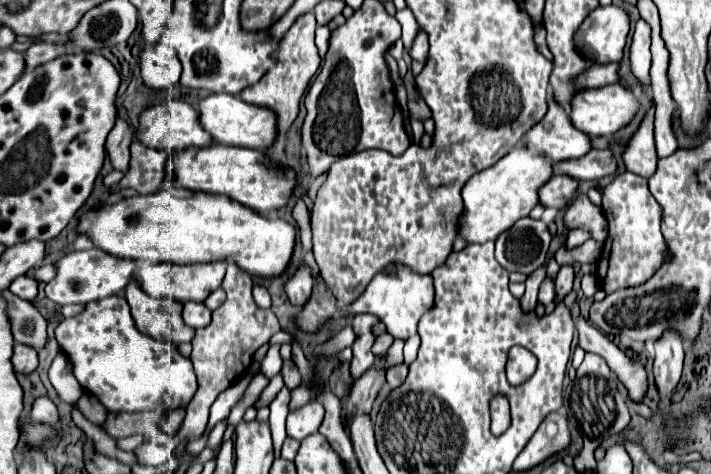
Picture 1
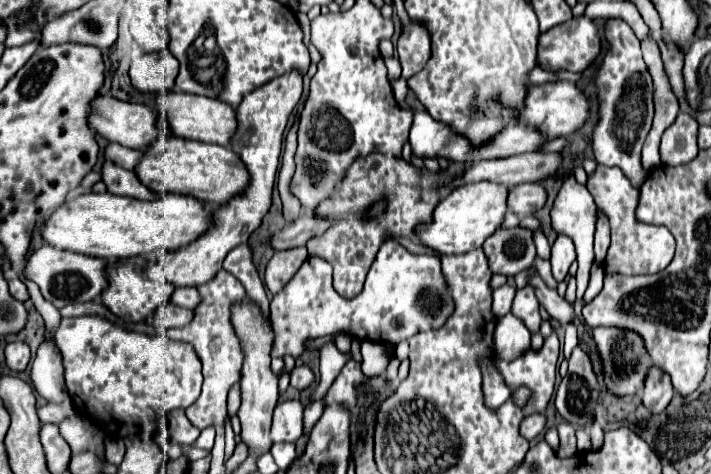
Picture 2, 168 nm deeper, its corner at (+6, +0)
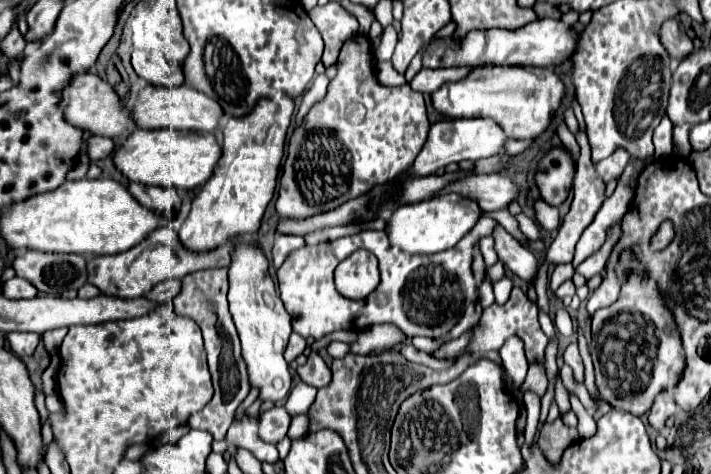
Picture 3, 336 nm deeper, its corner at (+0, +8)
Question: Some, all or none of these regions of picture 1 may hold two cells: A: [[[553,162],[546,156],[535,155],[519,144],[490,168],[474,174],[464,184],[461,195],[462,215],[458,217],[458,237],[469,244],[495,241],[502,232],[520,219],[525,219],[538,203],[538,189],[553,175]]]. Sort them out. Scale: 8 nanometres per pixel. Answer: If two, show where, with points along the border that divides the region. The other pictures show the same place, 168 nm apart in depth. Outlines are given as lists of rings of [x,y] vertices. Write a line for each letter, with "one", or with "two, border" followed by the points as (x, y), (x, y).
A: one

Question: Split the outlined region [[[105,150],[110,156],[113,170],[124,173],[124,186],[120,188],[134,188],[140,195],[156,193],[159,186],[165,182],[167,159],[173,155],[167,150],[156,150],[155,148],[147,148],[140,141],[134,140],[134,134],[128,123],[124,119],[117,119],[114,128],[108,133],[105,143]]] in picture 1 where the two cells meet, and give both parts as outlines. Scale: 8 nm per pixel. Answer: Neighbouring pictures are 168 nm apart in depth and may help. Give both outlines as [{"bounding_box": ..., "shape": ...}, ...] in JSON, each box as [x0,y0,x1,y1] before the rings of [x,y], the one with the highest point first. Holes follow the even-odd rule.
[{"bounding_box":[105,119,134,175],"shape":[[[117,119],[114,128],[108,133],[105,150],[110,156],[113,170],[123,172],[124,175],[130,167],[129,146],[132,140],[134,140],[134,134],[128,123],[124,119]]]},{"bounding_box":[120,140,173,195],"shape":[[[137,140],[131,141],[129,149],[130,167],[122,178],[126,182],[120,188],[134,188],[140,195],[156,193],[165,182],[167,159],[173,153],[147,148]]]}]

